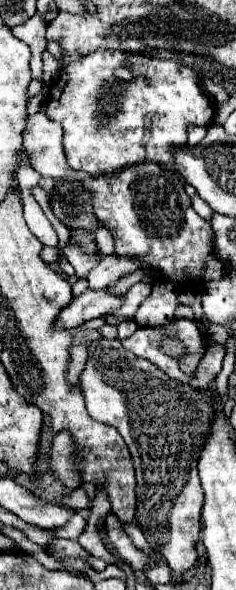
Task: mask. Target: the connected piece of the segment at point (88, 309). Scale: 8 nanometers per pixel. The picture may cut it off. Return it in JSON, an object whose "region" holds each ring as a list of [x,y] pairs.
{"region":[[[86,290],[80,296],[72,298],[72,304],[68,304],[68,308],[64,308],[64,312],[60,312],[60,316],[56,318],[56,328],[72,330],[92,318],[108,316],[120,308],[120,302],[122,302],[122,298],[112,296],[106,290],[100,290],[100,292]]]}

